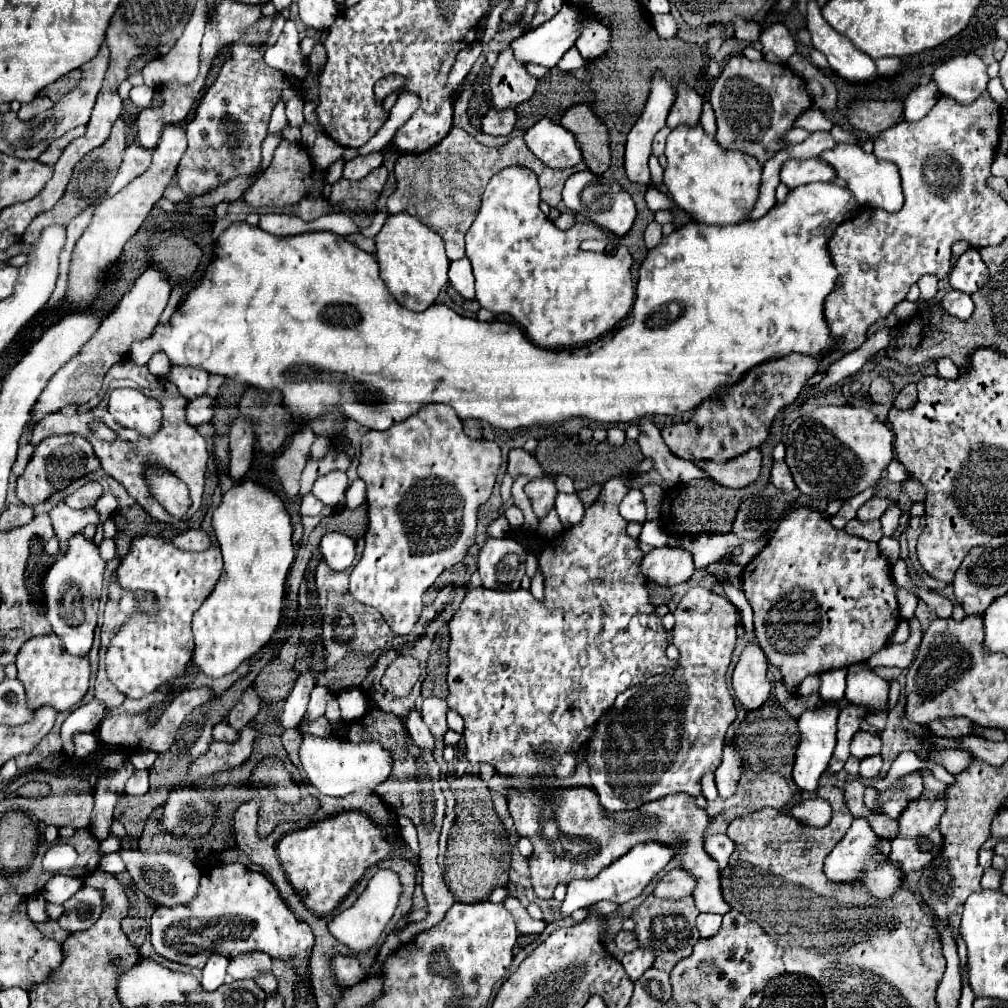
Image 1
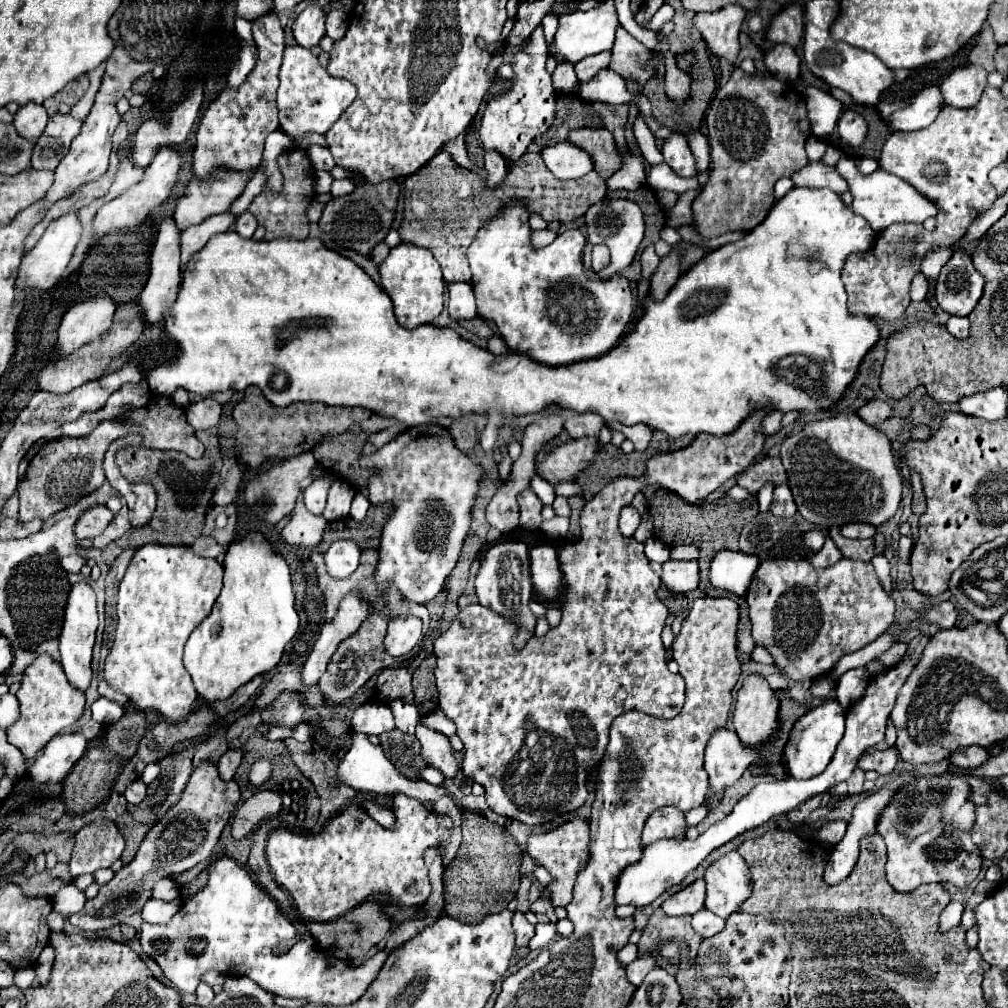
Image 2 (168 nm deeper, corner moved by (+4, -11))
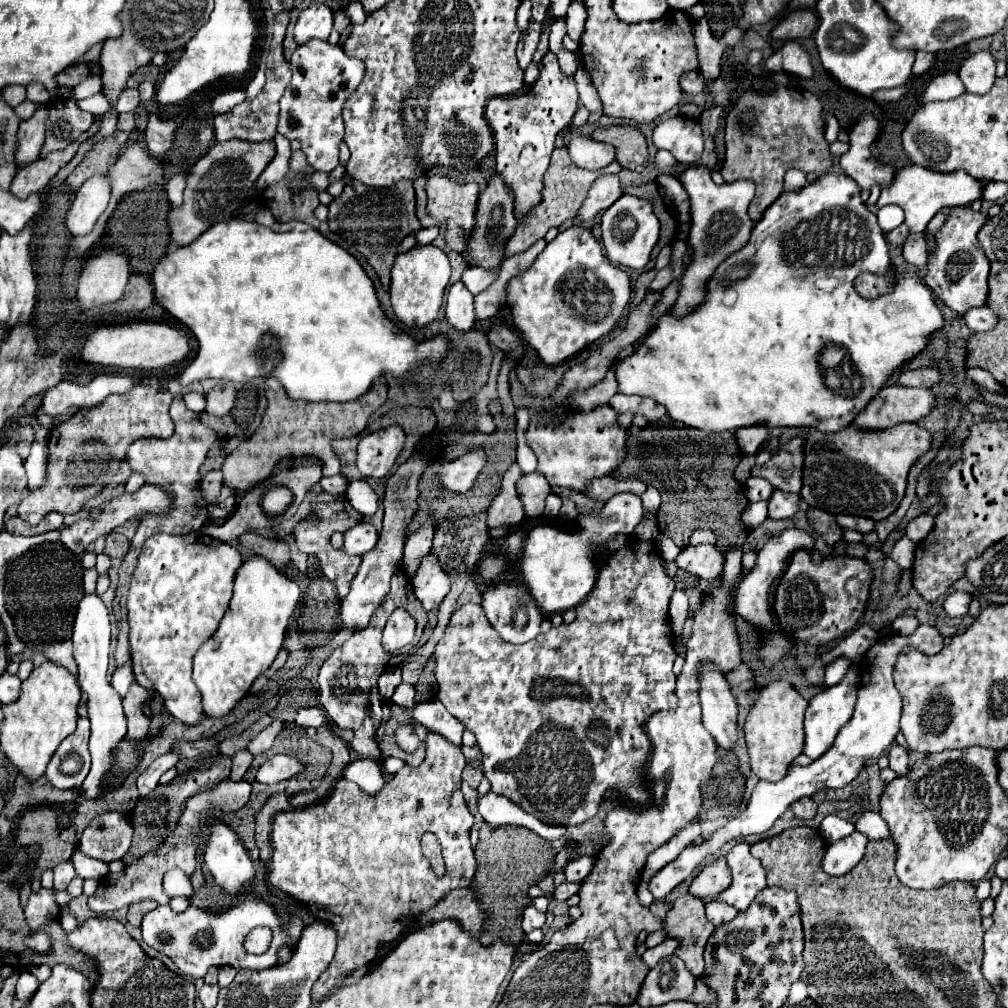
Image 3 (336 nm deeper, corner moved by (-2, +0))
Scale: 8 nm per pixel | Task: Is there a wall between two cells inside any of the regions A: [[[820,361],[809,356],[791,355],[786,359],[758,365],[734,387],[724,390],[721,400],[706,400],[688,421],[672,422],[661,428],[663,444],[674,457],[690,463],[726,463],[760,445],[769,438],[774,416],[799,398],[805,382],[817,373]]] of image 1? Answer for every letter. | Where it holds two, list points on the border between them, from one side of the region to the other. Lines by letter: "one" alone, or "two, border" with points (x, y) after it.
A: one

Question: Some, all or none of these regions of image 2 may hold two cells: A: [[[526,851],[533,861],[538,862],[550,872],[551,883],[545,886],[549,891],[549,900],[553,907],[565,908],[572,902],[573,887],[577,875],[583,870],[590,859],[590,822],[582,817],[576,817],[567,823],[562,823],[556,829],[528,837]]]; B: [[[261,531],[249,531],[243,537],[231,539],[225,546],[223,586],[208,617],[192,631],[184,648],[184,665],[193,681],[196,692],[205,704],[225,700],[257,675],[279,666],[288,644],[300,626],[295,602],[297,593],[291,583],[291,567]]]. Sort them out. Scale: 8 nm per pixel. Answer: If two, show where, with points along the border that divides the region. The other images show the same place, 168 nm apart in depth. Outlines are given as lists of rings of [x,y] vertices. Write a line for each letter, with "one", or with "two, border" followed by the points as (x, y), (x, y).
A: one
B: one

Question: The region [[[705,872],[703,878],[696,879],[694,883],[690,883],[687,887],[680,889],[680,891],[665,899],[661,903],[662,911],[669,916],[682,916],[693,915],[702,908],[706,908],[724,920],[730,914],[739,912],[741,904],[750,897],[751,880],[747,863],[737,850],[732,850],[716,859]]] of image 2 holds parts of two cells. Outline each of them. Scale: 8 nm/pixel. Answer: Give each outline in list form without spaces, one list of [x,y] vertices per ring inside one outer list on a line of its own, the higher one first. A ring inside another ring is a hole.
[[[732,850],[719,859],[716,859],[712,865],[705,870],[704,881],[706,885],[705,908],[712,913],[719,915],[722,919],[727,919],[730,914],[739,912],[739,907],[750,897],[751,880],[747,863],[739,855],[737,850]]]
[[[703,878],[670,895],[661,903],[662,911],[669,916],[693,915],[705,908],[706,885]]]

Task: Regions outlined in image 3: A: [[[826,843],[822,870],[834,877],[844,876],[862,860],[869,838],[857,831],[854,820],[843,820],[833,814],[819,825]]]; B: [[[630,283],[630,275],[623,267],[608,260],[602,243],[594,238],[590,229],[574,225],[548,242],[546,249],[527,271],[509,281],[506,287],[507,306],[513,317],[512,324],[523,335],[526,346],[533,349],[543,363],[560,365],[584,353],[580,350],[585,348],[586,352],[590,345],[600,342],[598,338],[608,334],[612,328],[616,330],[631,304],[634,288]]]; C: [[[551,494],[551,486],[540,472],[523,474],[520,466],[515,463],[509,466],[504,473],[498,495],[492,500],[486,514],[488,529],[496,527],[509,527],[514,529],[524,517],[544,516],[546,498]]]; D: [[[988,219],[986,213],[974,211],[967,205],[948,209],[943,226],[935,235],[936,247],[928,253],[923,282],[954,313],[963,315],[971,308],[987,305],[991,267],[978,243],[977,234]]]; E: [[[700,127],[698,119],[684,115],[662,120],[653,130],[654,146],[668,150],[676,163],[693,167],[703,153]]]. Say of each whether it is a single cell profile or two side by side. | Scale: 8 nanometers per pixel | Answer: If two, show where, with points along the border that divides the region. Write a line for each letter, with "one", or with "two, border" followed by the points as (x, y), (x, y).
A: two, border (856, 831), (841, 838), (826, 845)
B: one
C: two, border (523, 474), (517, 480), (515, 486), (525, 516)
D: one
E: one

